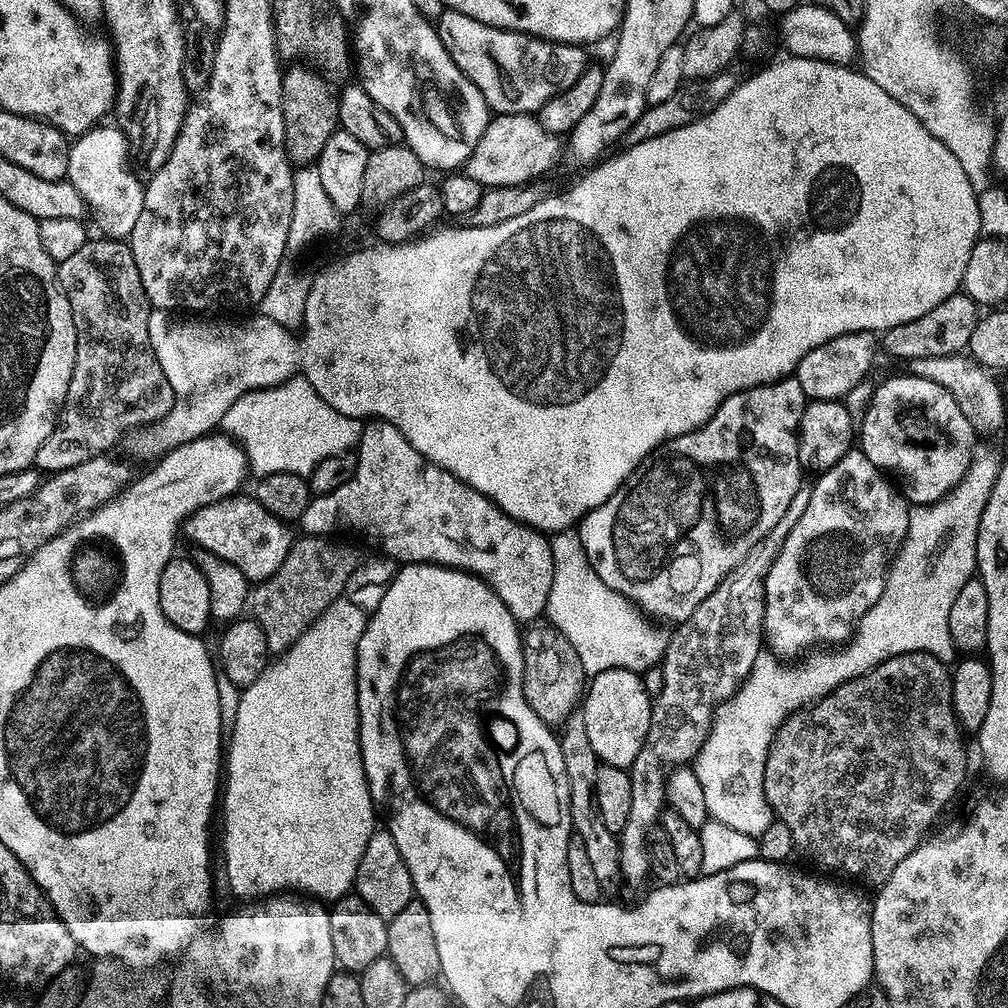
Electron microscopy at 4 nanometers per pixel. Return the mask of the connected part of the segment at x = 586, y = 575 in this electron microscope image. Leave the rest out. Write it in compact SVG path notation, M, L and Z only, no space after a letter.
M557 533L552 553L554 586L550 586L546 620L568 639L570 646L574 646L585 677L591 678L615 668L643 674L649 668L657 667L668 649L669 633L655 628L636 604L610 590L610 586L594 574L586 550L575 533Z

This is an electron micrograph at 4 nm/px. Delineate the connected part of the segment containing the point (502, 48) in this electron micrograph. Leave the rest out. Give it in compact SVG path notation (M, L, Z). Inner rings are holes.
M445 10L438 21L442 46L454 58L458 70L478 86L482 98L493 113L506 116L527 116L539 113L550 98L570 90L590 66L583 47L578 44L560 44L524 32L511 32L478 22L461 12Z

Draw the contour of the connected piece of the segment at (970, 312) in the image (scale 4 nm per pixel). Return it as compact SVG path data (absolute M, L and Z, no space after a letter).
M957 294L938 302L934 310L926 310L922 318L914 318L910 322L902 322L898 326L890 326L882 333L882 348L896 360L911 362L918 358L938 358L939 356L954 356L963 353L970 342L970 334L974 334L974 326L980 321L982 312L969 296Z

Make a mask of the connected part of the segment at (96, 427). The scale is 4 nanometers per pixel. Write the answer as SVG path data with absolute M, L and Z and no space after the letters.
M89 238L82 250L59 261L58 275L60 286L70 302L76 327L76 361L56 429L52 431L50 438L46 438L46 442L42 442L36 455L35 467L44 474L70 470L70 466L82 466L82 462L90 458L111 453L111 448L131 420L148 415L152 420L160 420L176 401L173 381L168 381L168 376L164 373L165 365L150 346L150 305L144 299L142 278L138 278L138 265L134 263L131 243L111 238Z

